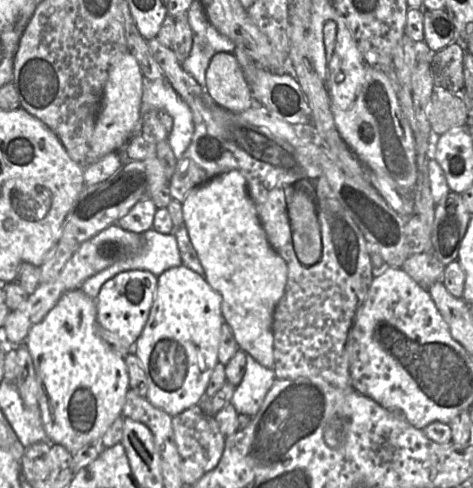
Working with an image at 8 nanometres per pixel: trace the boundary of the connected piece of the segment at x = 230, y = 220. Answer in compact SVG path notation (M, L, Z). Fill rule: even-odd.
M232 170L222 175L216 176L210 181L196 187L190 191L185 200L182 202L182 212L184 224L187 228L191 243L195 248L199 260L205 272L206 281L222 297L221 311L224 322L227 323L234 334L235 340L240 350L250 354L262 366L273 369L274 368L274 335L273 335L273 317L276 306L282 298L287 283L288 268L285 260L273 249L270 245L266 233L262 227L261 221L257 214L255 205L250 198L247 190L247 183L245 177L238 170Z

